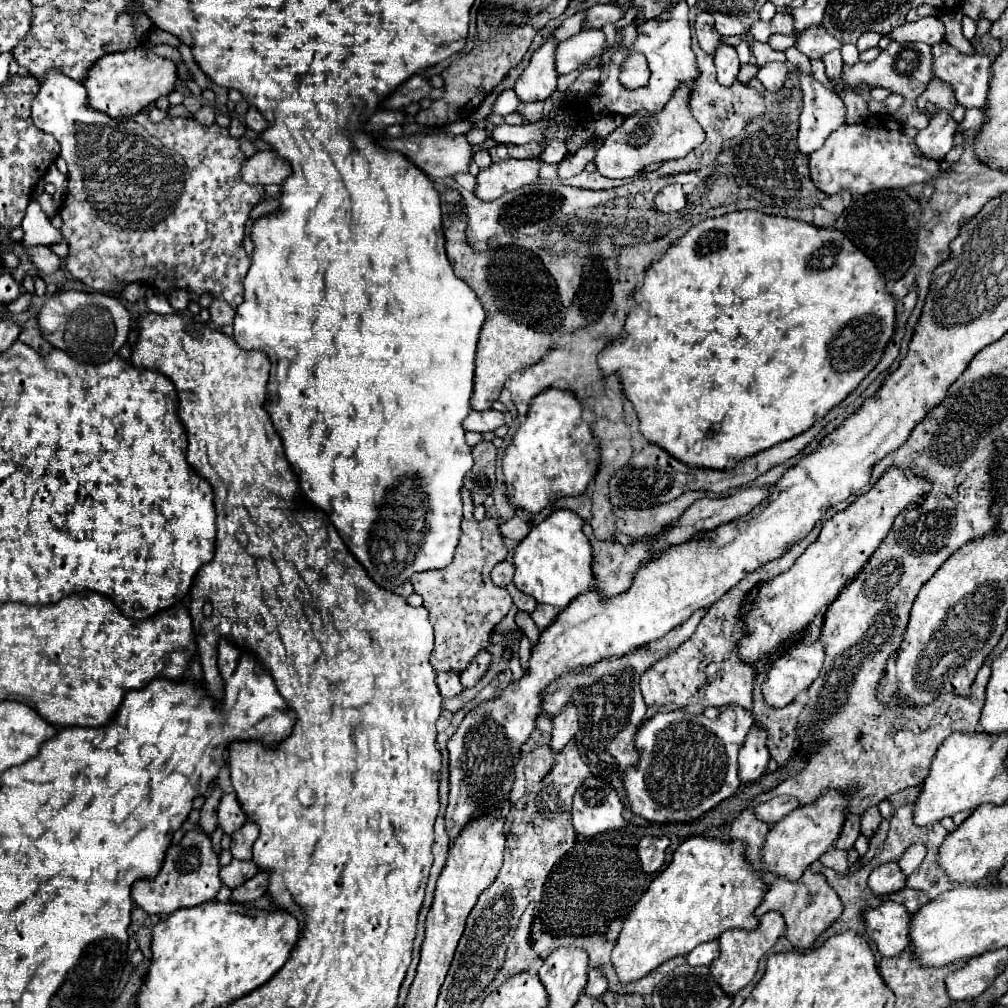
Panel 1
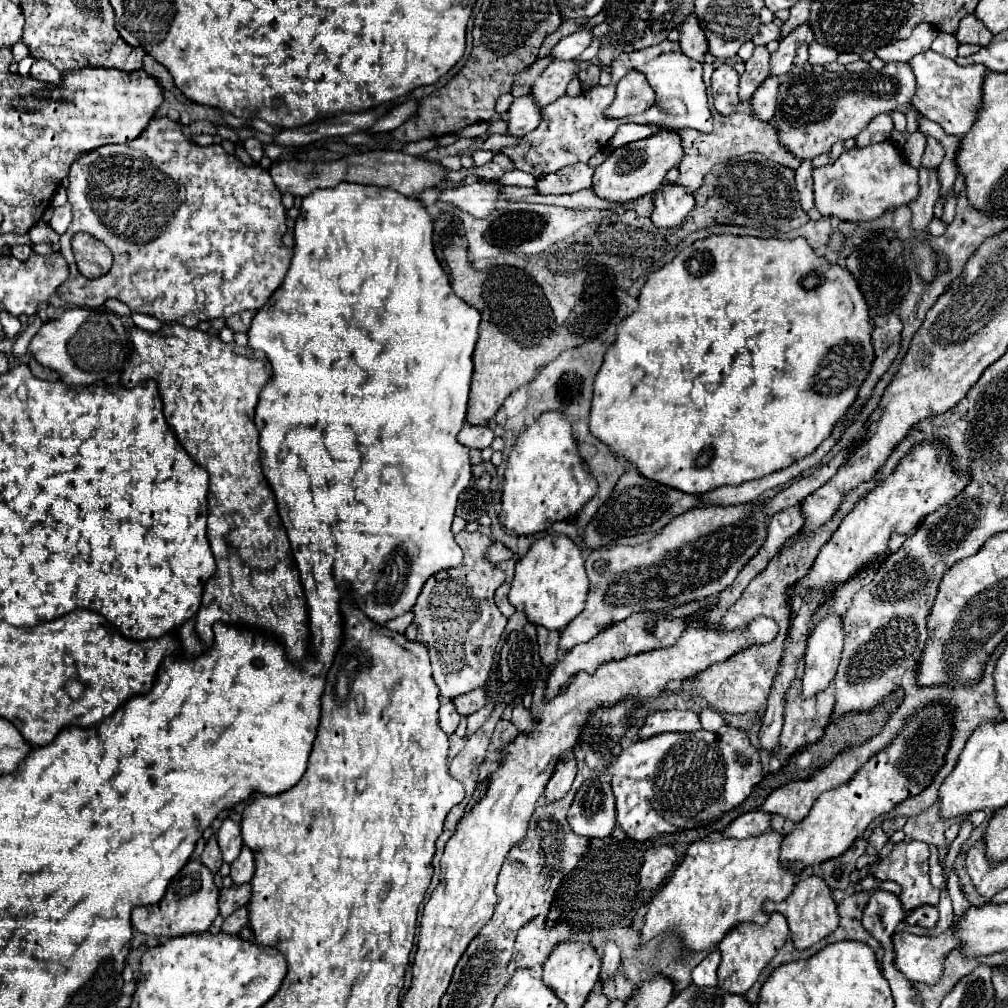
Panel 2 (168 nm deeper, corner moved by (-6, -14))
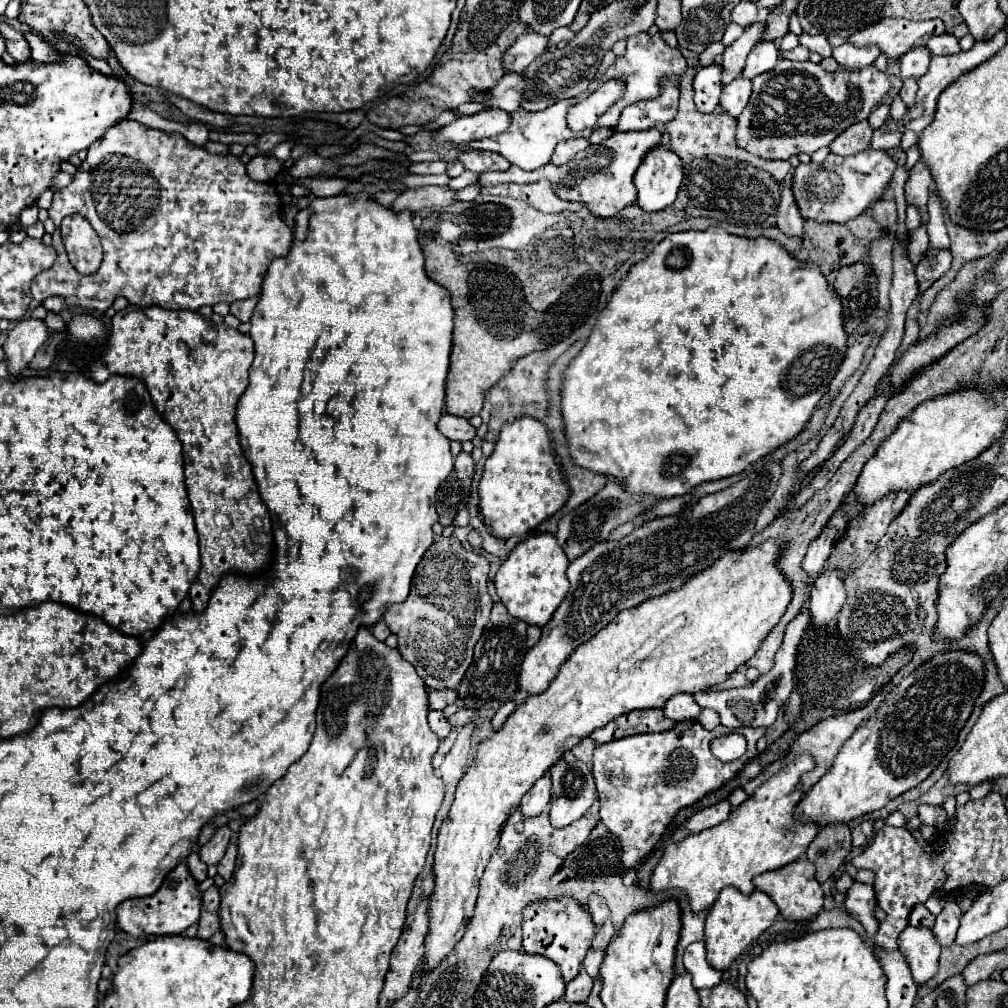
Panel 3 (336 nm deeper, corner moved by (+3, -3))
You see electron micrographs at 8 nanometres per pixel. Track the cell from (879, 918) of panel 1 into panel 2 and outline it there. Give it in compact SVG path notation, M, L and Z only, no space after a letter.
M950 926L938 936L916 936L910 932L896 934L896 968L912 982L936 984L942 978L946 956L960 944L954 930L956 928Z

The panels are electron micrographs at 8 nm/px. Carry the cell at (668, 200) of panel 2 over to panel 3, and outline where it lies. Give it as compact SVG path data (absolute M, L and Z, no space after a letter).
M659 145L647 153L635 173L633 183L639 191L637 205L649 213L661 211L677 199L677 193L681 189L681 159L673 151Z

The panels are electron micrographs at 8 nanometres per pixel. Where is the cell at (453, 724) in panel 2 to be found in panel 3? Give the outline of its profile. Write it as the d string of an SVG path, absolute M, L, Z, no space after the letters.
M431 709L431 711L429 711L429 725L431 725L431 729L437 733L439 739L447 737L449 731L451 731L451 723L445 719L443 711L435 711L435 709Z

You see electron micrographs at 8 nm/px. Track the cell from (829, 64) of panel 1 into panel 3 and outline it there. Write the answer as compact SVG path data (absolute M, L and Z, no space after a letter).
M799 45L790 51L780 50L780 54L784 58L793 61L807 61L809 60L809 53L809 50L806 47L803 47L802 45Z

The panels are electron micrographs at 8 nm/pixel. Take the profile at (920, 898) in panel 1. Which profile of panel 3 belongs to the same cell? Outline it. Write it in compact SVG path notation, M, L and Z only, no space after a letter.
M915 905L911 915L909 915L909 925L913 925L913 927L933 927L935 917L929 913L929 909L925 905Z

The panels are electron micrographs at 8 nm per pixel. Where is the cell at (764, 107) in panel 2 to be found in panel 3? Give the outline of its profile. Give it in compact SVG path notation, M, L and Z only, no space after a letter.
M737 77L733 83L729 83L729 85L723 87L721 101L719 101L721 109L727 111L727 113L733 115L733 117L739 117L741 111L745 109L745 105L749 103L751 91L753 91L751 79L747 79L747 77Z

